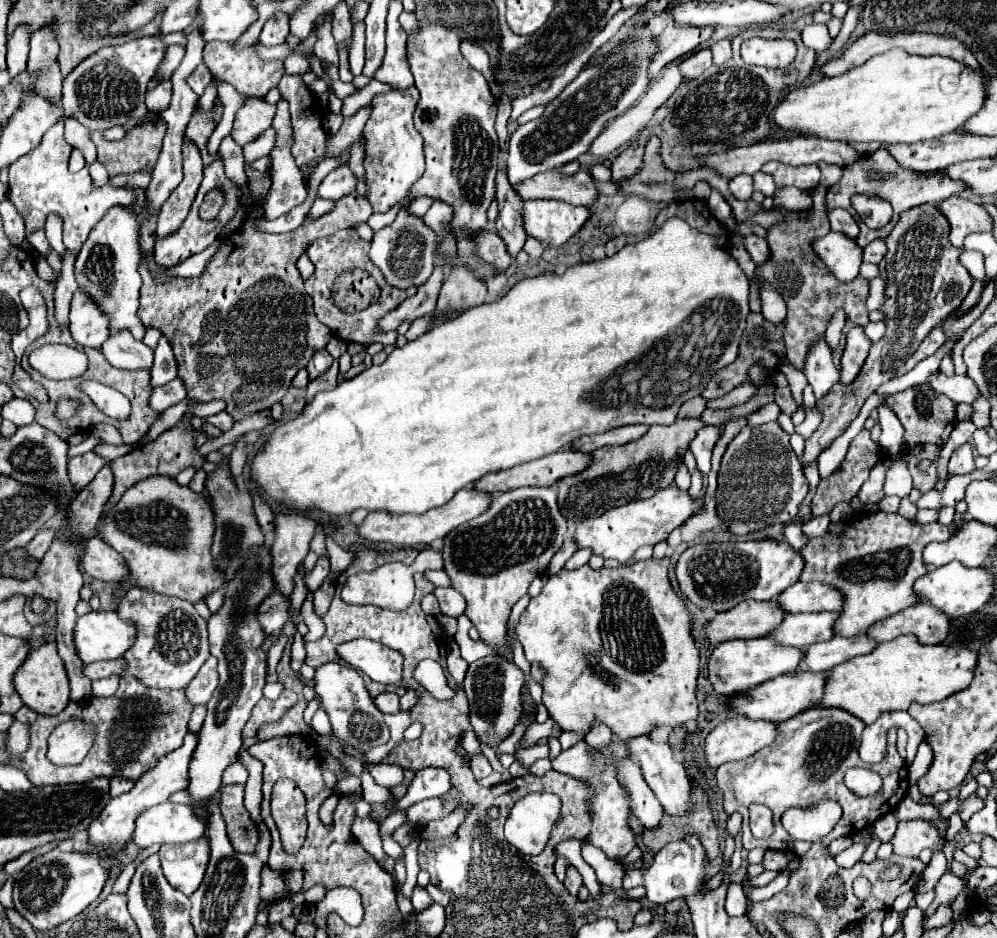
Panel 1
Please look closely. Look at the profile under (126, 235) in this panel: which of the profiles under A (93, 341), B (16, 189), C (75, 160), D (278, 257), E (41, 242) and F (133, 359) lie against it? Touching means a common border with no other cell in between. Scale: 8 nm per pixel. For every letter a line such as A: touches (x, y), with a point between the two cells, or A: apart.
A: touches (98, 305)
B: touches (100, 218)
C: apart
D: touches (139, 294)
E: apart
F: touches (130, 333)

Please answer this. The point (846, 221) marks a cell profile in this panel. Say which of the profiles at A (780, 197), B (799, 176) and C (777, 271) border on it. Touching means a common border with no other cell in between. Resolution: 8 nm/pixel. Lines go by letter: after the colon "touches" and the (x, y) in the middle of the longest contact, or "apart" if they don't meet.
A: apart
B: apart
C: touches (828, 221)

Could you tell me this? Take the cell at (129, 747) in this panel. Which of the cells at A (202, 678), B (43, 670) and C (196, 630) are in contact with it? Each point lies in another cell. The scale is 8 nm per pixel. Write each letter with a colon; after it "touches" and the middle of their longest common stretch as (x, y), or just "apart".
A: touches (187, 699)
B: touches (56, 714)
C: touches (150, 686)

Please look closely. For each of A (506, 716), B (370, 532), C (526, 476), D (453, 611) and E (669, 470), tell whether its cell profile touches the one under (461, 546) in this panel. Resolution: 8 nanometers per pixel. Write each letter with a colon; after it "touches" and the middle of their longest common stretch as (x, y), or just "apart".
A: touches (503, 658)
B: touches (472, 518)
C: touches (524, 486)
D: touches (462, 597)
E: touches (558, 505)

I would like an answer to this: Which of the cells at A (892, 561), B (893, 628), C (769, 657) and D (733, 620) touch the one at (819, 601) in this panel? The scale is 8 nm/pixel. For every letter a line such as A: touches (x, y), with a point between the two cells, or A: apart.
A: touches (832, 585)
B: apart
C: apart
D: touches (781, 607)

